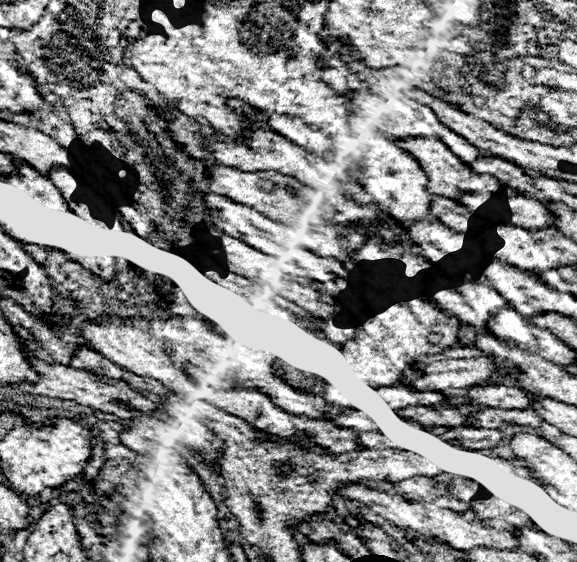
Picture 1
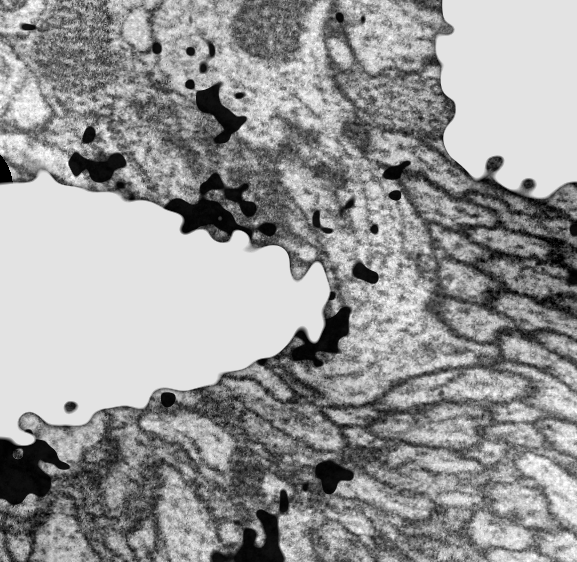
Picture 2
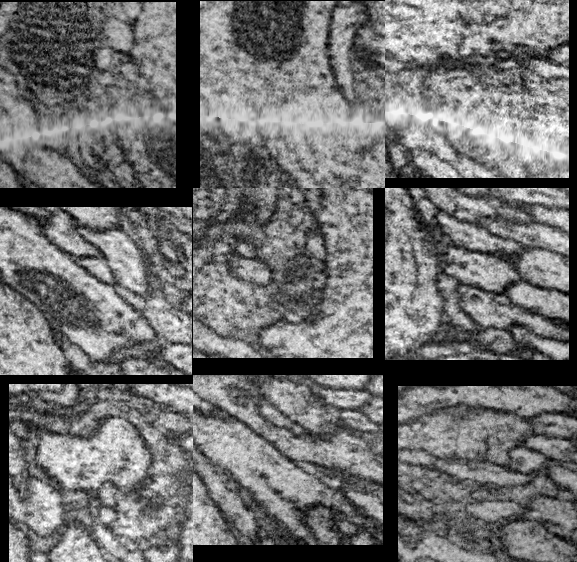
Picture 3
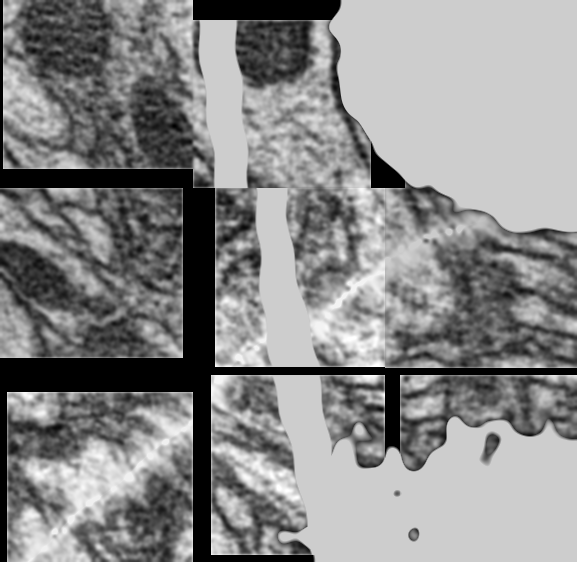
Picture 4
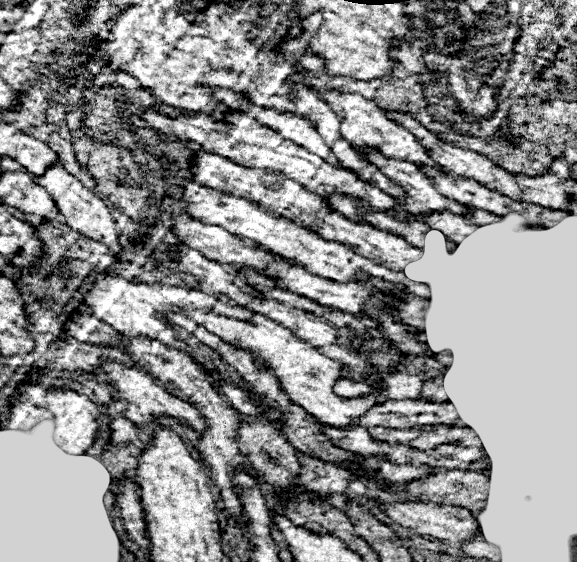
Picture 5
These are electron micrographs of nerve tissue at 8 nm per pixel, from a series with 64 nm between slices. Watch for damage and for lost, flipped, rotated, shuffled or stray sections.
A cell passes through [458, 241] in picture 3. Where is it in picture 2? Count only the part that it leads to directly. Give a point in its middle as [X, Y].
[456, 246]

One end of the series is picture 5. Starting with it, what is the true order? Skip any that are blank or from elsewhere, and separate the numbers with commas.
5, 1, 2, 3, 4

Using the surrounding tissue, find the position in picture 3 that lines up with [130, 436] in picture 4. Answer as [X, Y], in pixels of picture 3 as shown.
[160, 418]

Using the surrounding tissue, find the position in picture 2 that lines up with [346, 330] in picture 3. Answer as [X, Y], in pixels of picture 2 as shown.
[351, 347]

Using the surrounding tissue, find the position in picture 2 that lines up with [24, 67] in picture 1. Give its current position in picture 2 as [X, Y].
[21, 73]

